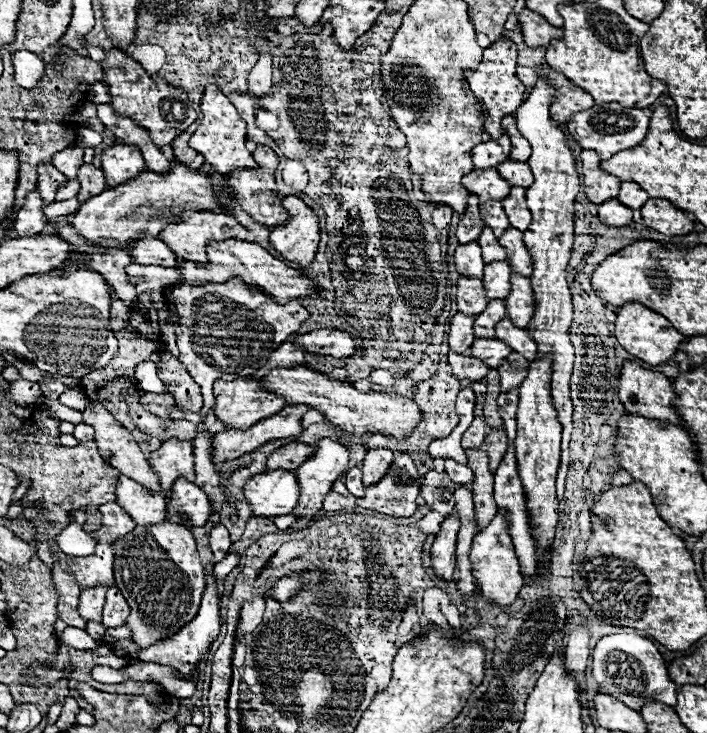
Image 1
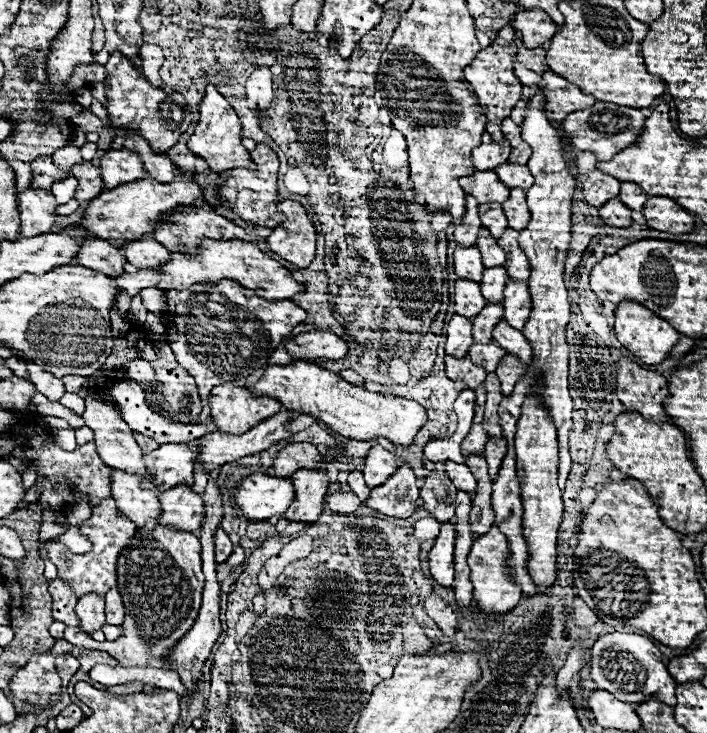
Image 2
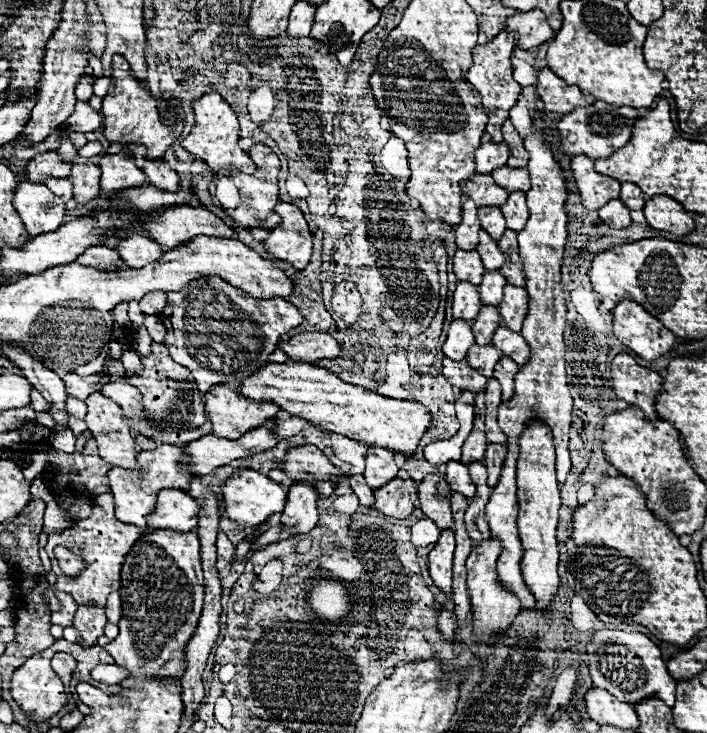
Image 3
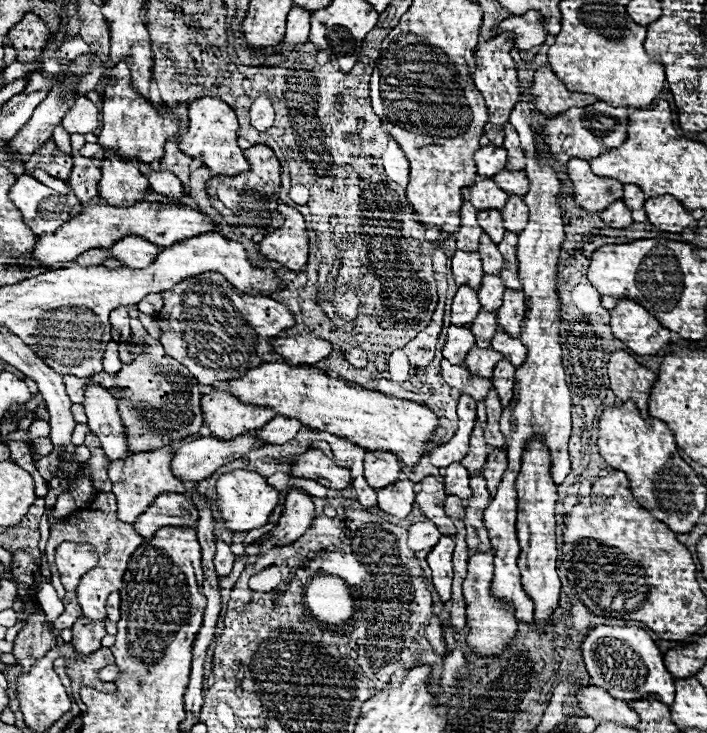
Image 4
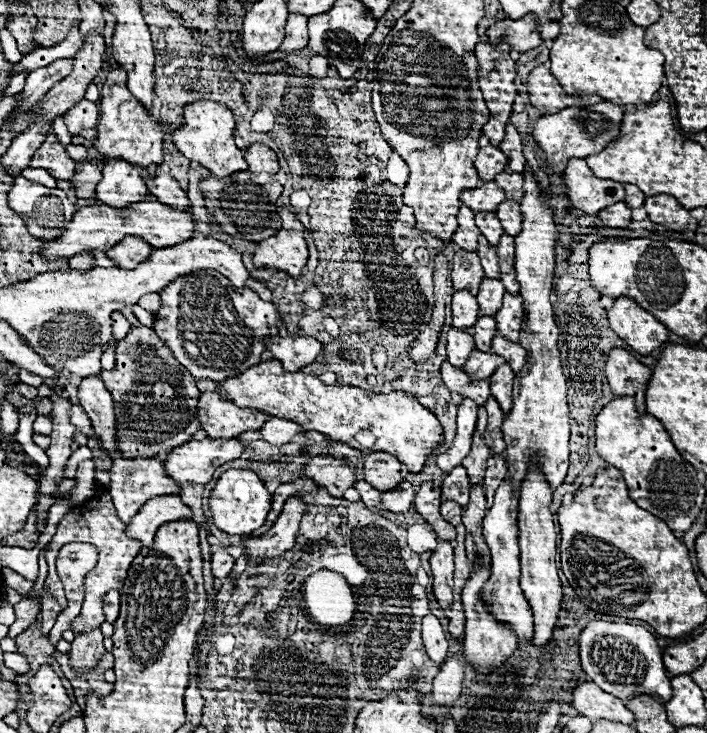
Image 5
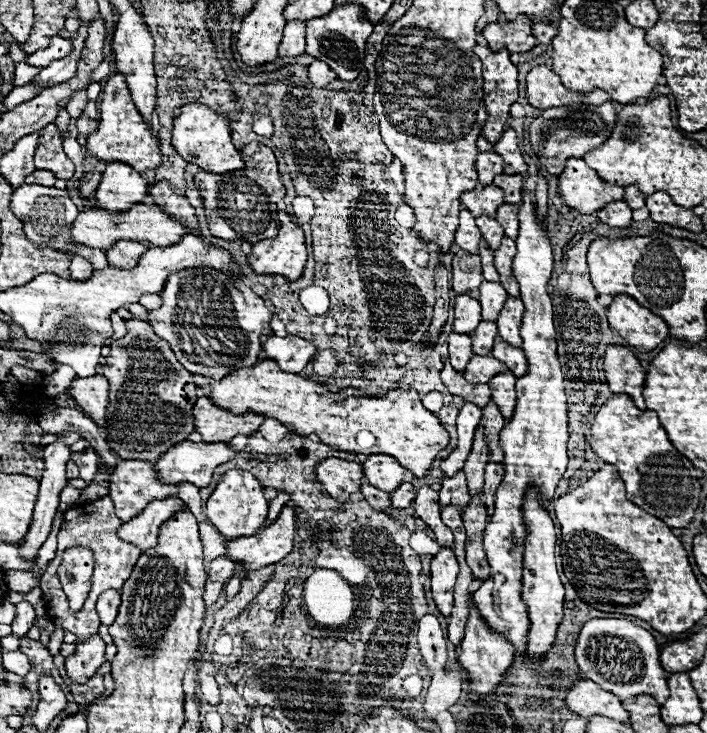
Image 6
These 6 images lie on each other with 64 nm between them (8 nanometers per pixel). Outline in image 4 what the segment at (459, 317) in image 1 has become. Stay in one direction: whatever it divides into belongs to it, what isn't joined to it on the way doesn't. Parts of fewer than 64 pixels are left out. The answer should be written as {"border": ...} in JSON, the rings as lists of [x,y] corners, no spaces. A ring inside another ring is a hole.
{"border":[[[450,326],[448,328],[448,340],[444,344],[444,358],[452,364],[462,364],[466,360],[466,354],[474,348],[474,336],[466,326]]]}

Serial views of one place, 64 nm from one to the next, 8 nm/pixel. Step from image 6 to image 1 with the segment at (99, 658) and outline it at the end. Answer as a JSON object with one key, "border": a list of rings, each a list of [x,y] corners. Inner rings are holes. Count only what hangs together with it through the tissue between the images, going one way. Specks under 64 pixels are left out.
{"border":[[[96,586],[96,588],[88,588],[88,590],[82,590],[80,594],[80,602],[78,602],[78,612],[80,616],[86,620],[86,622],[100,622],[102,616],[100,616],[100,608],[104,606],[104,596],[106,596],[106,590],[104,586]]]}

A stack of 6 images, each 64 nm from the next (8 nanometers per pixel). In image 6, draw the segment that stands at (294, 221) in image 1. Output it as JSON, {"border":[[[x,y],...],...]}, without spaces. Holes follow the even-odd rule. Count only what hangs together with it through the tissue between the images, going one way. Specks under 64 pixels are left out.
{"border":[[[280,212],[278,216],[278,236],[254,244],[248,254],[248,264],[256,274],[280,274],[286,280],[296,280],[306,264],[304,232],[292,222],[288,212]]]}

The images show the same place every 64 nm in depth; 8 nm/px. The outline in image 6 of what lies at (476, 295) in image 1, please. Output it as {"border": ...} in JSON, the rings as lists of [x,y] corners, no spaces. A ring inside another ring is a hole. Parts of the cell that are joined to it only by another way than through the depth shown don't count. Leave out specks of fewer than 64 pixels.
{"border":[[[456,296],[454,314],[456,314],[454,332],[472,334],[476,330],[476,324],[482,320],[480,304],[478,304],[478,300],[472,300],[470,296]]]}

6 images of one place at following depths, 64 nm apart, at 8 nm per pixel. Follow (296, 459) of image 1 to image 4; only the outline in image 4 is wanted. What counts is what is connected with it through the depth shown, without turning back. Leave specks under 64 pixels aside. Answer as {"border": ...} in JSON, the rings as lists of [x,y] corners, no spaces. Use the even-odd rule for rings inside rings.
{"border":[[[314,448],[296,456],[296,462],[292,464],[292,476],[316,480],[322,486],[336,492],[348,488],[352,482],[348,468],[336,466],[322,450],[314,450]]]}

